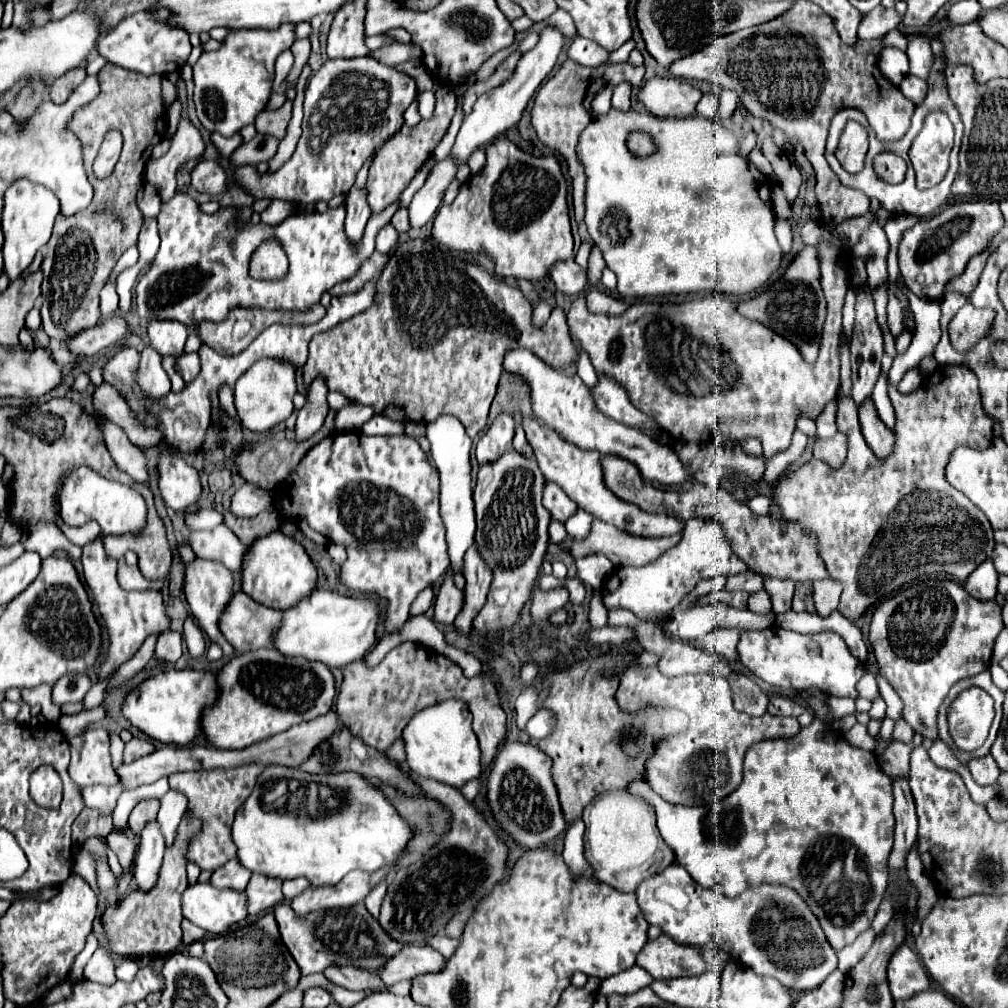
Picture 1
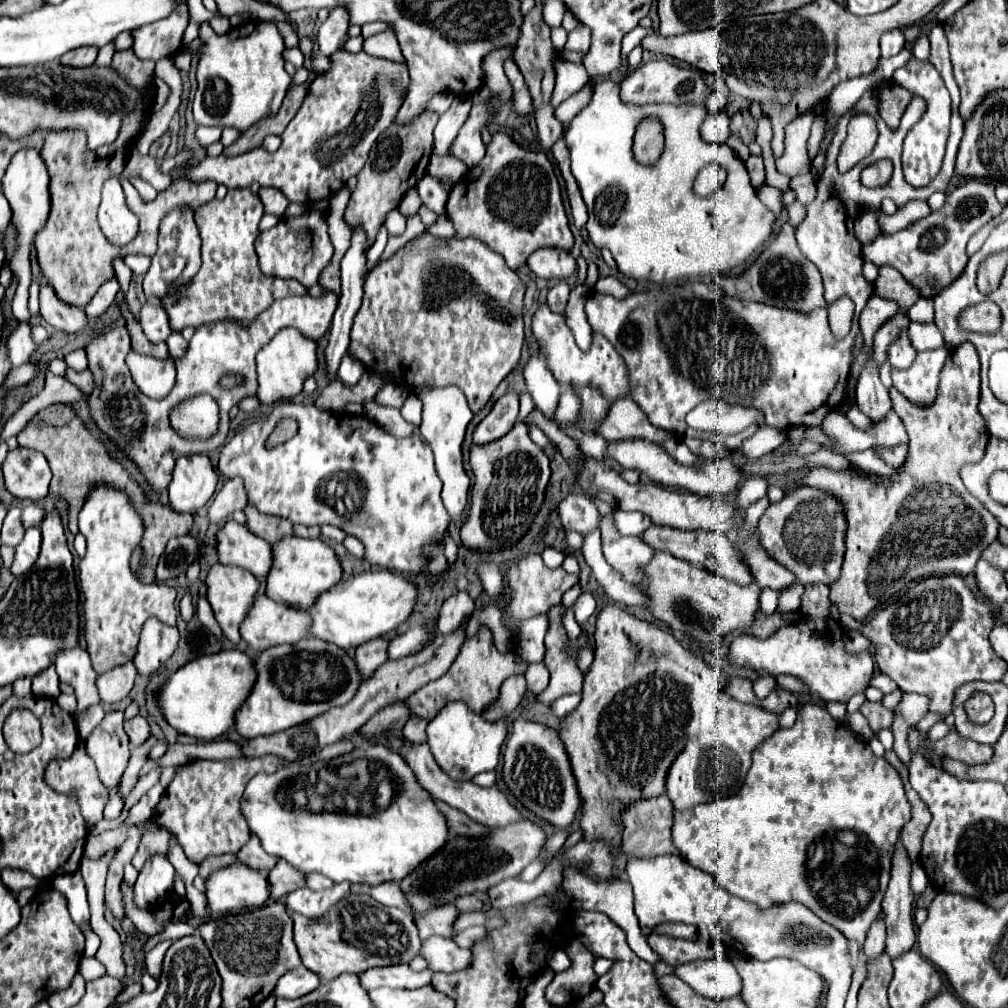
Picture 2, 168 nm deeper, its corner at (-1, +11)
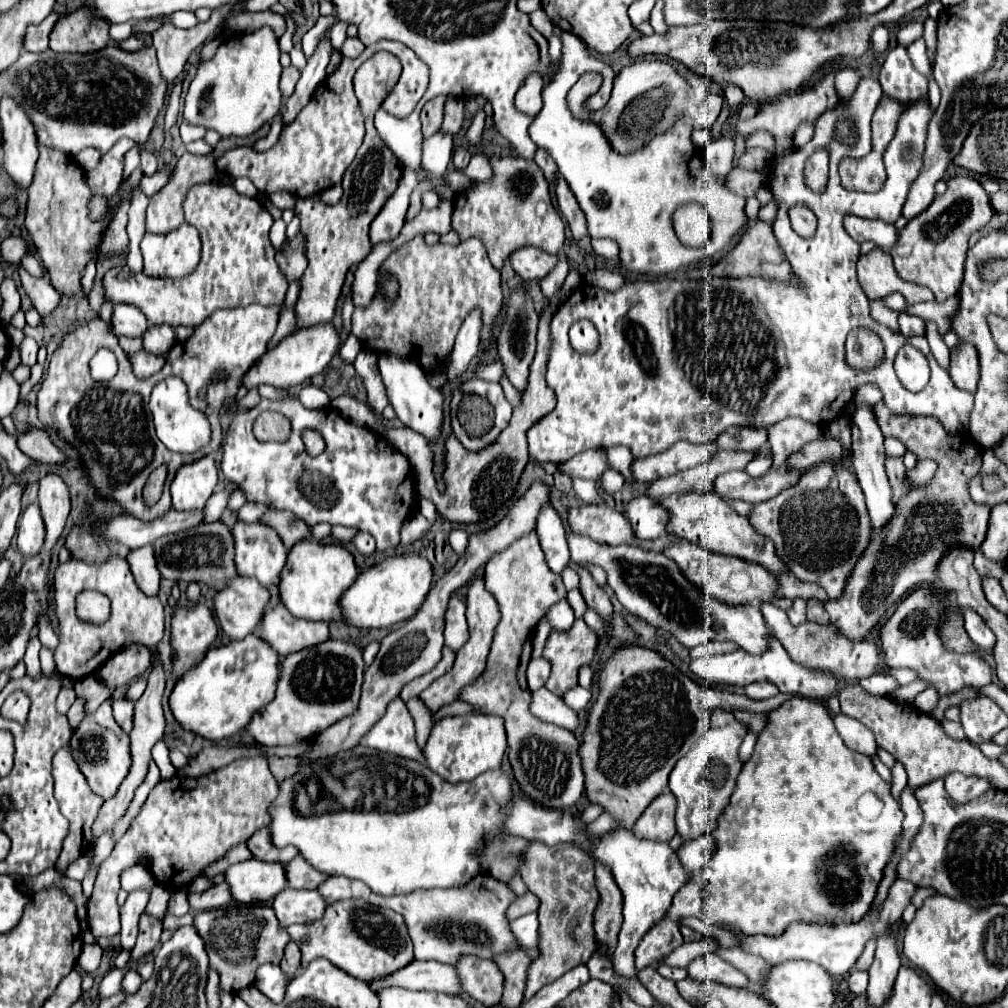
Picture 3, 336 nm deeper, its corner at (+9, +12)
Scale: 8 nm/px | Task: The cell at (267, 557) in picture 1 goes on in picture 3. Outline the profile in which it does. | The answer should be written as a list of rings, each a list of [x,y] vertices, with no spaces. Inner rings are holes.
[[[318,541],[298,543],[298,547],[294,547],[292,553],[288,555],[288,563],[282,571],[280,597],[292,615],[310,621],[338,623],[338,619],[342,619],[340,597],[346,591],[346,587],[350,587],[356,581],[356,577],[358,567],[354,563],[354,557],[342,545],[338,543],[324,545]]]

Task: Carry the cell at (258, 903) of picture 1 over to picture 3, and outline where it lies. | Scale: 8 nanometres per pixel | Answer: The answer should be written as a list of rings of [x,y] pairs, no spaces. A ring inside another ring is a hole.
[[[294,857],[288,865],[286,865],[286,873],[288,873],[288,885],[294,889],[318,889],[320,883],[324,883],[328,879],[328,875],[324,875],[322,871],[314,869],[304,857]]]

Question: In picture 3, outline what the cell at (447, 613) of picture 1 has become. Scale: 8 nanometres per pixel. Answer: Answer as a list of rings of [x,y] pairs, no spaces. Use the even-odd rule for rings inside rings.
[[[452,597],[446,611],[446,629],[444,629],[444,645],[452,651],[458,651],[464,647],[464,643],[470,639],[468,623],[466,623],[466,605],[464,601]]]

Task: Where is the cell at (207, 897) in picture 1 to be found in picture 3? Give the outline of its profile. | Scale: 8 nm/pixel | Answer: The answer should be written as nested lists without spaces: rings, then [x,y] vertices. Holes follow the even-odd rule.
[[[256,857],[236,863],[226,871],[226,883],[236,901],[266,903],[286,887],[286,865],[260,861]]]

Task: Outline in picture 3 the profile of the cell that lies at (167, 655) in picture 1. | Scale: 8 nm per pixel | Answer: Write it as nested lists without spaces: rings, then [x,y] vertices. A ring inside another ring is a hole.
[[[144,645],[128,647],[120,653],[114,653],[96,673],[94,677],[110,689],[118,689],[142,677],[150,667],[150,649]]]

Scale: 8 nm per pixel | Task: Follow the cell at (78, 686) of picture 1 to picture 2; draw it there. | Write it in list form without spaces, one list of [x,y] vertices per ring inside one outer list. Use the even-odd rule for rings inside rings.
[[[80,646],[68,652],[60,652],[56,658],[56,672],[60,676],[60,682],[70,684],[74,688],[74,694],[78,698],[78,712],[84,708],[98,704],[98,688],[96,688],[96,678],[98,674],[94,672],[90,664],[90,656],[86,650]]]

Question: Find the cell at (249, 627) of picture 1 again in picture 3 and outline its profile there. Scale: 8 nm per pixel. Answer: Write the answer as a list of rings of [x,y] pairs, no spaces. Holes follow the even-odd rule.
[[[284,605],[266,609],[264,621],[254,633],[266,639],[282,657],[330,639],[330,629],[326,623],[298,619]]]

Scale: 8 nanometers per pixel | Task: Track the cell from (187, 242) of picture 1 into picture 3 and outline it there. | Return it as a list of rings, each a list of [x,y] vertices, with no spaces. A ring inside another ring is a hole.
[[[182,223],[166,235],[146,233],[140,243],[144,255],[144,273],[164,277],[174,259],[200,259],[200,237],[194,227]]]

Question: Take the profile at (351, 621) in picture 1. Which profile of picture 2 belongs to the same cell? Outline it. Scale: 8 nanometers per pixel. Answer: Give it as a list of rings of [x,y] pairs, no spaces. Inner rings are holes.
[[[388,570],[364,572],[348,580],[340,580],[316,598],[312,608],[308,608],[308,614],[312,616],[308,632],[310,636],[332,642],[342,650],[352,650],[402,624],[410,616],[414,600],[416,588],[406,580],[406,576]]]

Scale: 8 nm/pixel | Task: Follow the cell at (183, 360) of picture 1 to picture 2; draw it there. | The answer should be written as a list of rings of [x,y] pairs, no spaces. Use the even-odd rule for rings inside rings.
[[[172,332],[172,336],[168,338],[168,350],[170,350],[170,356],[174,360],[178,358],[184,358],[186,350],[188,350],[188,342],[182,338],[180,332]]]

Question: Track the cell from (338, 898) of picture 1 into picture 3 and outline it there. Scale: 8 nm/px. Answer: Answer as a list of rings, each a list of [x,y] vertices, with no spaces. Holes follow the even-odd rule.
[[[286,887],[274,897],[272,909],[276,911],[280,927],[290,927],[292,923],[308,923],[322,919],[326,903],[318,891],[298,891]]]

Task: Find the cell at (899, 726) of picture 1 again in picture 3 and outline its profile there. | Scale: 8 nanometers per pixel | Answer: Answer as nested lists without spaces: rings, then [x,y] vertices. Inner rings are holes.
[[[950,773],[946,775],[946,791],[956,803],[970,803],[984,795],[990,789],[990,783],[986,779],[974,779],[966,777],[962,773]]]

